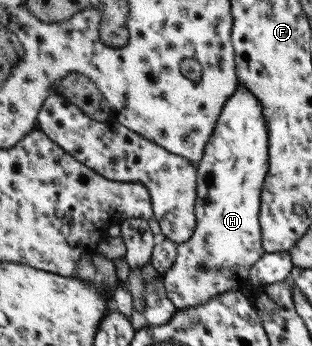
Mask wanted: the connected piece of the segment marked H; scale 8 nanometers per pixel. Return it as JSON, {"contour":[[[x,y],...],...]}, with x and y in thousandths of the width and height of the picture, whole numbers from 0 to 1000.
{"contour":[[[763,243],[753,254],[747,275],[734,277],[734,286],[721,295],[712,309],[708,327],[702,329],[689,373],[670,399],[670,413],[657,422],[654,445],[638,462],[638,483],[631,483],[631,517],[628,517],[628,659],[606,697],[577,702],[567,711],[564,746],[554,766],[516,795],[529,838],[535,841],[535,861],[545,864],[564,896],[599,896],[599,890],[644,884],[663,879],[676,861],[721,858],[740,841],[776,841],[785,838],[798,824],[795,786],[801,772],[840,740],[853,734],[846,714],[840,711],[840,673],[830,624],[833,624],[833,569],[837,549],[846,538],[853,506],[859,503],[862,483],[862,387],[859,387],[859,355],[853,353],[843,306],[837,295],[814,280],[814,275],[779,246]]]}

